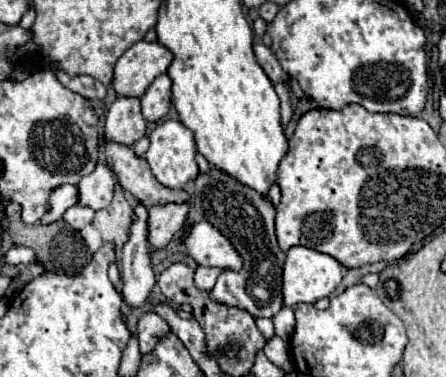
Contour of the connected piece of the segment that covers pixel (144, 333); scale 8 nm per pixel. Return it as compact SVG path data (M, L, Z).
M154 311L142 313L138 319L138 339L140 339L140 353L146 355L152 351L156 341L168 333L168 323Z

